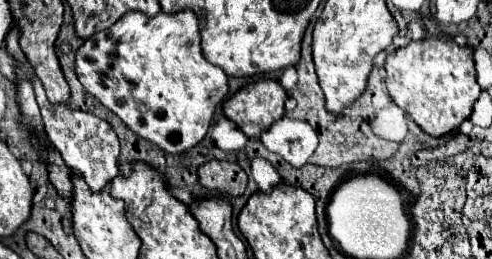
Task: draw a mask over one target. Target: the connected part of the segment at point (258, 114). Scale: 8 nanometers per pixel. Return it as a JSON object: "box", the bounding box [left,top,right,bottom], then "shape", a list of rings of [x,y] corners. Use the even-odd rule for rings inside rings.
{"box":[224,79,286,137],"shape":[[[262,79],[242,87],[224,105],[224,115],[234,121],[246,137],[260,137],[274,121],[284,115],[286,91],[278,81]]]}

